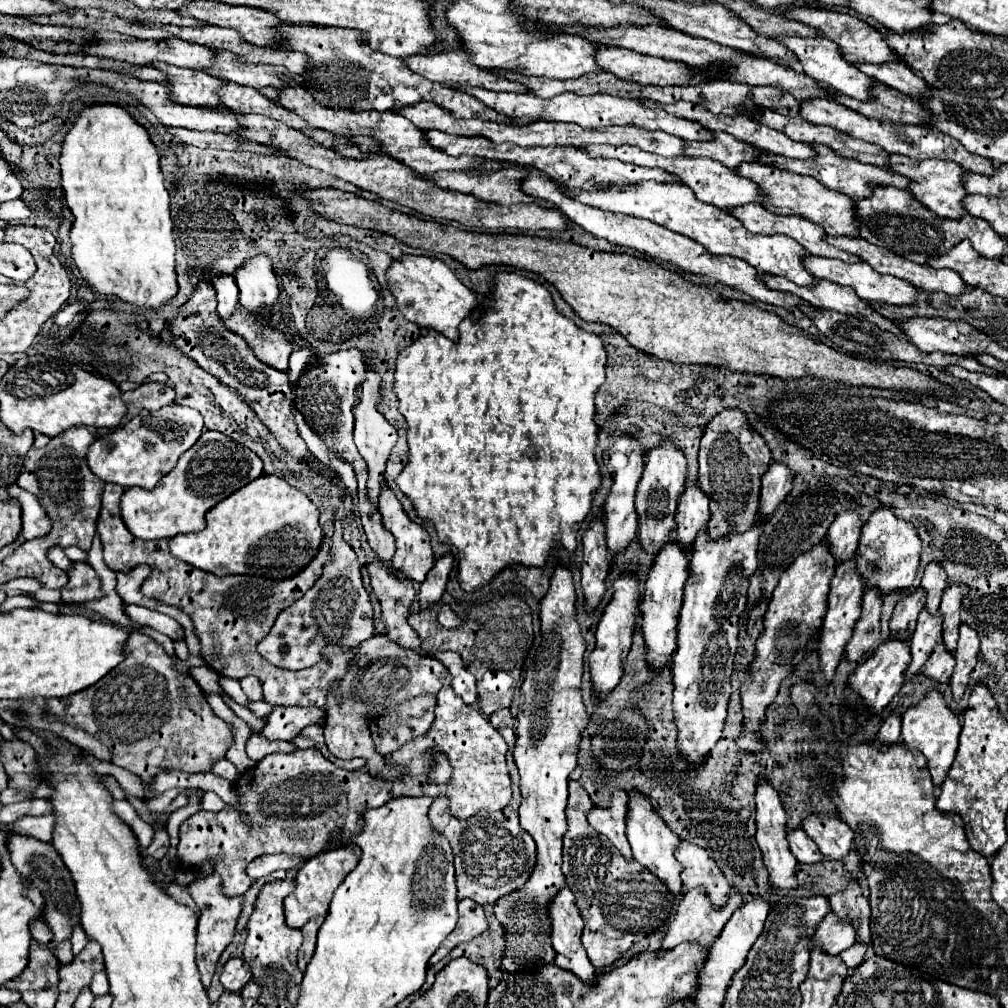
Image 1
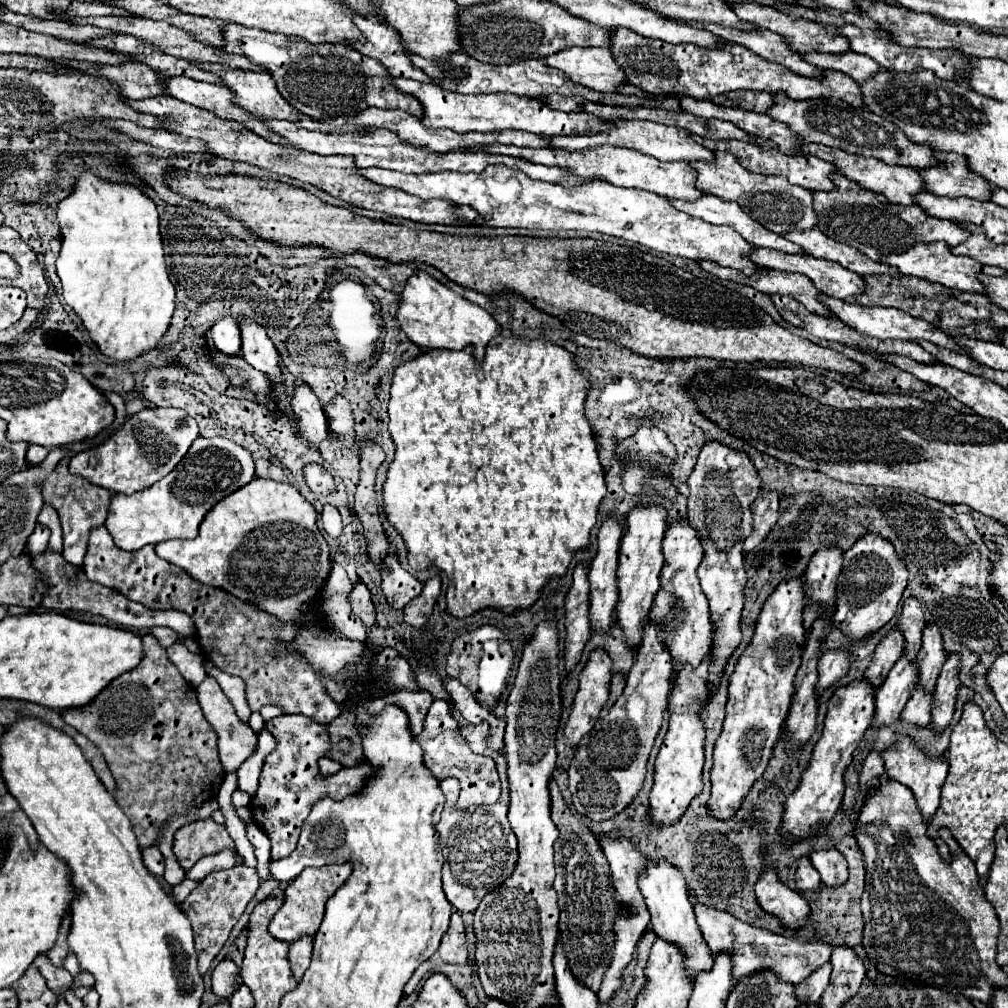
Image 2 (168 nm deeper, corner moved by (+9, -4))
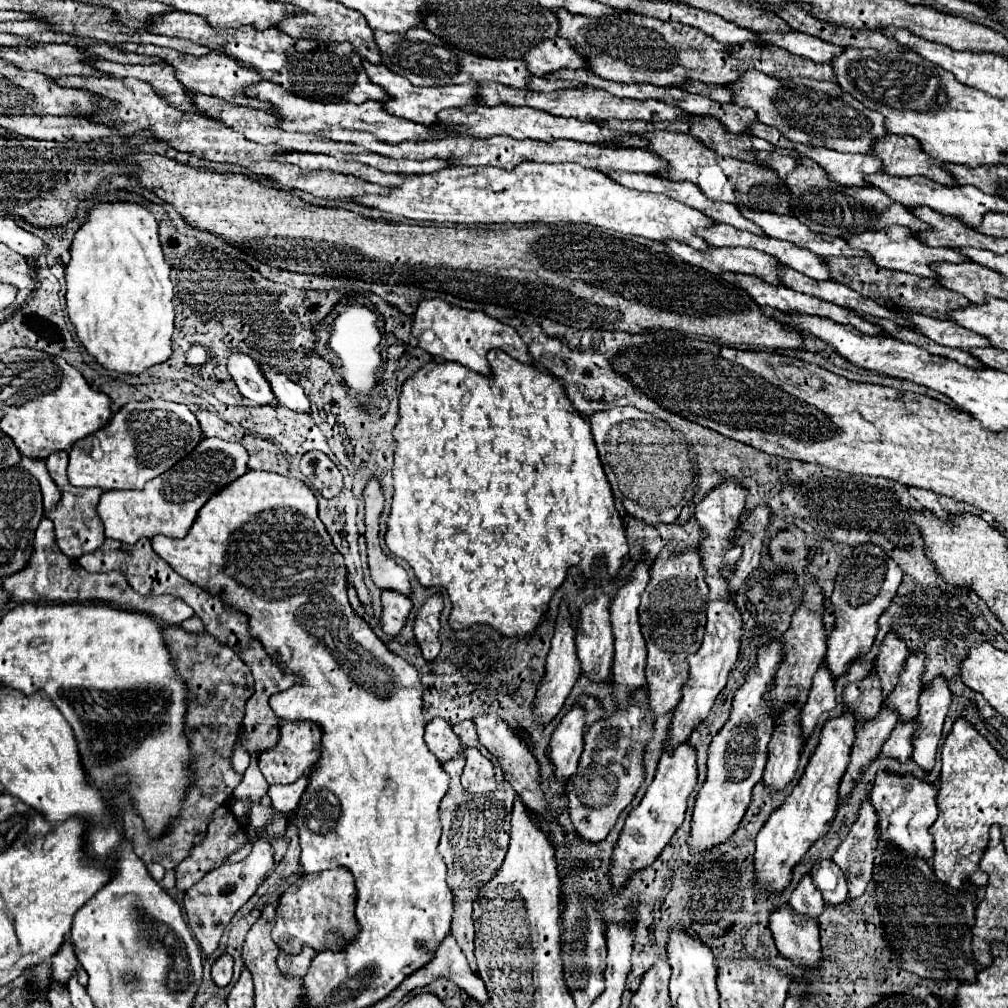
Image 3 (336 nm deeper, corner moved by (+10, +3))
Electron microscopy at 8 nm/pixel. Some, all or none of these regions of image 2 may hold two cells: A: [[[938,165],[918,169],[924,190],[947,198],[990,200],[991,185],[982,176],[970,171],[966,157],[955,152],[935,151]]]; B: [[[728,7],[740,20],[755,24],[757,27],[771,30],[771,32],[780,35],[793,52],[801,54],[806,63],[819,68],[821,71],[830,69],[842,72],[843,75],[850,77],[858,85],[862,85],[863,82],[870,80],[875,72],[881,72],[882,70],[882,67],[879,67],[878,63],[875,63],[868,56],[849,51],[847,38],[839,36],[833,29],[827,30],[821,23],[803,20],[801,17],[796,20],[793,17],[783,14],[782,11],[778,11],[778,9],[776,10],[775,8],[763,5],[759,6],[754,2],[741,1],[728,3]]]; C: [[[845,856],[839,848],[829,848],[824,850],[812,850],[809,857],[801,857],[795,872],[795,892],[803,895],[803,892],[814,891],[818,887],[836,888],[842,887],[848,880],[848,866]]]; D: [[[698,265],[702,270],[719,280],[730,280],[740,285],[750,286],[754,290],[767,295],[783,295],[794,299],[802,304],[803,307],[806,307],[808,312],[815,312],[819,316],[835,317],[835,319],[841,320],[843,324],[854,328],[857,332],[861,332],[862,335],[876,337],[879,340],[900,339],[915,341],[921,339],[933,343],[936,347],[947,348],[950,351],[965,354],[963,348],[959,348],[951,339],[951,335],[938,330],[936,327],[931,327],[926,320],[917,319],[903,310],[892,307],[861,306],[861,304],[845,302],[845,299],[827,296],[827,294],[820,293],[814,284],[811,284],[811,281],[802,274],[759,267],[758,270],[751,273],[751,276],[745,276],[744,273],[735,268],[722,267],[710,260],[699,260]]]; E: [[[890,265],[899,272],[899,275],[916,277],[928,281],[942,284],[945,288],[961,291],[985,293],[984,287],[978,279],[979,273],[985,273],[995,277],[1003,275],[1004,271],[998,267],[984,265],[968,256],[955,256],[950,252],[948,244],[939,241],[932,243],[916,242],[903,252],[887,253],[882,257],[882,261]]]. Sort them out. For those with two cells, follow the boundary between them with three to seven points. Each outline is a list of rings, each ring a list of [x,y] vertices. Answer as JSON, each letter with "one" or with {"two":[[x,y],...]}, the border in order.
{"A":"one","B":{"two":[[848,51],[841,53],[807,51],[801,54]]},"C":{"two":[[809,857],[809,862],[817,872],[822,885]]},"D":{"two":[[821,293],[817,299],[833,316]]},"E":"one"}

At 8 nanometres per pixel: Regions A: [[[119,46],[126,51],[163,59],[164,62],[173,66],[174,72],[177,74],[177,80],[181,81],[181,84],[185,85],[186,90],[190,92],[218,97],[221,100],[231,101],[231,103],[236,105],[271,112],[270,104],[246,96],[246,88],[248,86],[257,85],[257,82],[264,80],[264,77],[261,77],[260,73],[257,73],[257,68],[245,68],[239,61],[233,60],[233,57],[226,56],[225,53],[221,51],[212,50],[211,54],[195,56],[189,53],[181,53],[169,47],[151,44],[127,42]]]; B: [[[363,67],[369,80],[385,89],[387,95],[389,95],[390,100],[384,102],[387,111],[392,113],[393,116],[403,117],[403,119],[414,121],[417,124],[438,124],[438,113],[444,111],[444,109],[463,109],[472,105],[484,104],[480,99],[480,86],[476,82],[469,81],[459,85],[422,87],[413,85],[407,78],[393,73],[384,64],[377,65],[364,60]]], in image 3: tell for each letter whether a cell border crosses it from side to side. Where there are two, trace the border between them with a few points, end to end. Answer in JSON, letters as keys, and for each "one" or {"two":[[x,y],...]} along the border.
{"A":"one","B":"one"}

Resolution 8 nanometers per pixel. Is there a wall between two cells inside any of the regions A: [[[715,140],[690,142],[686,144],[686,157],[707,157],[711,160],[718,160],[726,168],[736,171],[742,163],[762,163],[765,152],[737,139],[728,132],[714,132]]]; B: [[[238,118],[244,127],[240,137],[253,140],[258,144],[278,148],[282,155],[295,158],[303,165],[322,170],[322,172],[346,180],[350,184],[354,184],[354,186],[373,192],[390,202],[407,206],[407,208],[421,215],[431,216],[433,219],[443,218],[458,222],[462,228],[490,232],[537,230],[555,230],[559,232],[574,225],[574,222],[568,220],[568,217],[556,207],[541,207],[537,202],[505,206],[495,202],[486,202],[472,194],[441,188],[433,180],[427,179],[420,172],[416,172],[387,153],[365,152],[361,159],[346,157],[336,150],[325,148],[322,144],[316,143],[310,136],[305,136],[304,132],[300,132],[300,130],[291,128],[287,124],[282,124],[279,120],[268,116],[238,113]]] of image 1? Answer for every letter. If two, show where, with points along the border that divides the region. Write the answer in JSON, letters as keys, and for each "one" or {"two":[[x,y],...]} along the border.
{"A":"one","B":"one"}

